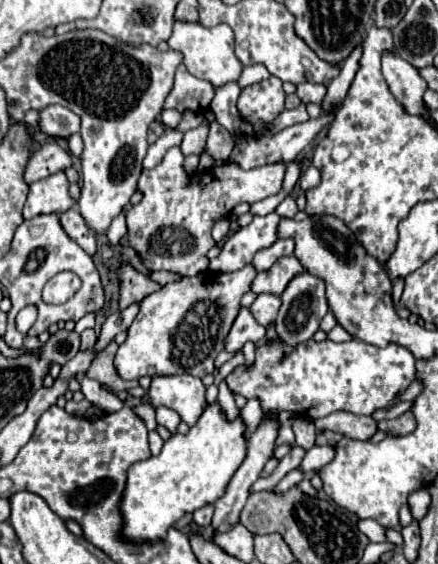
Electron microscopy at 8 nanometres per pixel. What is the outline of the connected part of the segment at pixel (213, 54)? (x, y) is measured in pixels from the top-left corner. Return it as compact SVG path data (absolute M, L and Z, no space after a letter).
M175 21L173 25L173 35L169 37L169 47L175 51L183 53L183 63L187 71L199 79L209 81L215 89L227 85L229 81L237 81L241 77L243 65L235 57L233 51L233 31L229 25L217 25L217 27L203 27L199 23L185 23L185 21Z

